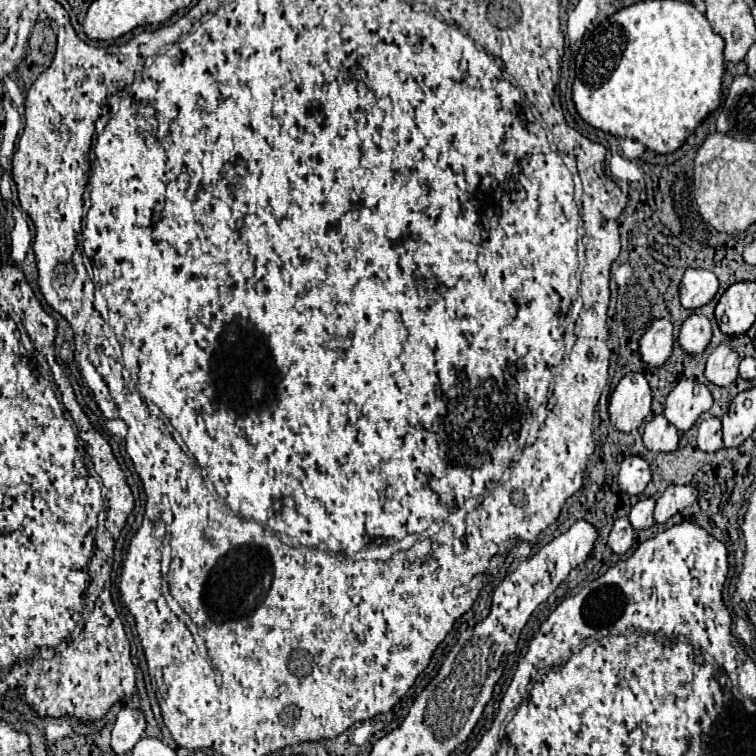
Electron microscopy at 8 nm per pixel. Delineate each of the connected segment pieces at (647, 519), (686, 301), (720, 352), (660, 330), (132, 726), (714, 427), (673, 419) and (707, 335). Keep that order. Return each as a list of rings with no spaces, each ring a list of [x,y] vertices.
[[[648,497],[648,499],[640,499],[632,507],[632,511],[628,513],[628,519],[634,529],[648,529],[654,525],[654,505],[656,505],[656,501],[652,497]]]
[[[686,269],[680,283],[680,303],[686,309],[706,305],[718,291],[718,277],[708,269]]]
[[[720,343],[708,357],[706,361],[706,379],[714,385],[720,387],[728,387],[730,383],[736,381],[738,377],[738,365],[740,365],[740,355],[738,351],[728,345],[728,343]]]
[[[658,319],[640,339],[640,357],[650,367],[660,367],[674,347],[674,327],[670,319]]]
[[[124,707],[118,713],[116,725],[112,729],[112,749],[118,755],[124,755],[126,751],[132,751],[134,745],[140,741],[144,729],[146,729],[144,713],[140,709]]]
[[[708,417],[708,419],[700,421],[700,425],[698,425],[698,447],[702,451],[718,451],[724,447],[718,417]]]
[[[684,379],[666,397],[664,415],[680,431],[688,431],[702,413],[710,411],[710,407],[712,393],[708,391],[708,387],[704,383]]]
[[[698,313],[690,315],[680,327],[678,341],[686,353],[692,355],[702,353],[708,347],[710,339],[712,339],[712,327],[706,315],[698,315]]]

